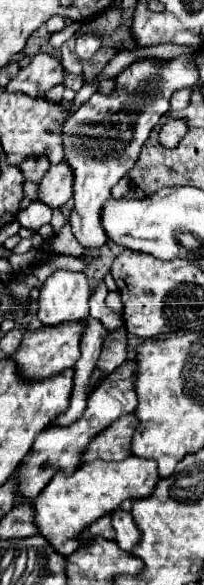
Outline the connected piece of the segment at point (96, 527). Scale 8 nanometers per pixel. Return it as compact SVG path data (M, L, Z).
M103 515L99 521L89 525L89 533L93 537L103 537L103 539L115 539L115 529L111 527L111 515Z

